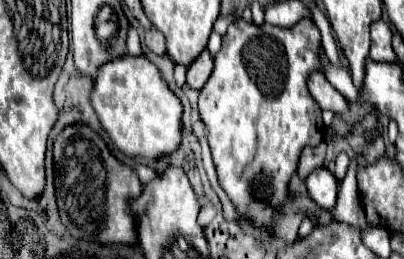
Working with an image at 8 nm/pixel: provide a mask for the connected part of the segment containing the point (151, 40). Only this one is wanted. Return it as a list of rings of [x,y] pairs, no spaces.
[[[151,28],[149,32],[145,32],[145,44],[147,44],[147,48],[151,48],[157,56],[163,56],[167,50],[167,46],[165,46],[165,38],[163,38],[163,34],[161,32],[157,32],[155,28]]]

